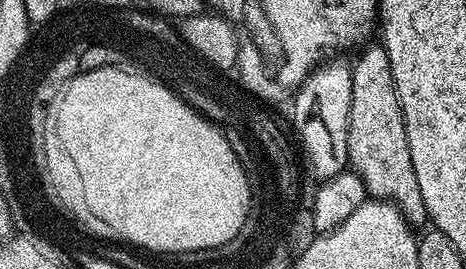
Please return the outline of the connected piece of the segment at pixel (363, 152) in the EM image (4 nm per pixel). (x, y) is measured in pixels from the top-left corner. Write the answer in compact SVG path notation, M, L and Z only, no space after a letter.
M376 42L376 44L369 43L367 46L359 49L356 64L351 65L352 69L352 97L350 98L350 122L348 123L348 163L351 171L355 172L357 176L362 178L364 183L364 191L369 197L386 200L393 204L394 207L404 215L404 219L413 226L419 226L420 223L425 223L428 220L428 211L422 202L422 190L418 190L418 178L414 174L414 166L410 162L410 142L406 142L406 126L404 125L404 115L402 114L402 106L400 99L396 93L396 83L394 82L394 74L390 70L390 58L388 51L384 48L383 43Z

